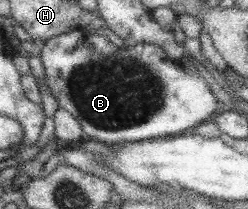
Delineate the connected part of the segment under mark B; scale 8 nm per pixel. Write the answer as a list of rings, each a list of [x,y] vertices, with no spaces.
[[[77,28],[48,38],[39,47],[38,57],[45,71],[45,84],[57,101],[58,108],[71,113],[89,138],[105,144],[181,134],[221,107],[200,74],[196,76],[192,72],[185,72],[178,62],[172,61],[155,44],[125,45],[121,42],[120,46],[115,46],[103,35]]]

